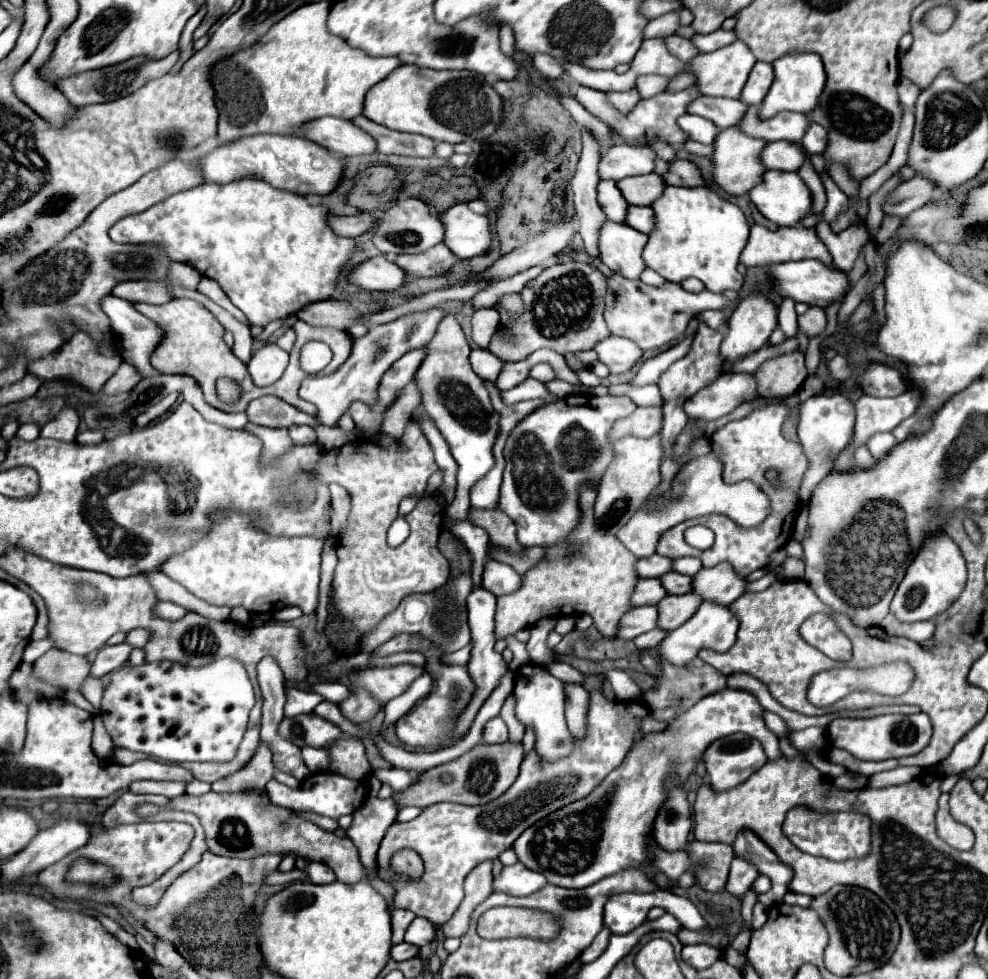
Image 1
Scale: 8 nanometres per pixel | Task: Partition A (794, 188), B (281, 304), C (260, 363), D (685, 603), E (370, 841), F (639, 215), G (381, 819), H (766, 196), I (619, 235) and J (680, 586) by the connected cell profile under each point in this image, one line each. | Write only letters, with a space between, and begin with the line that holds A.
A H
B
C
D
E G
F
I
J

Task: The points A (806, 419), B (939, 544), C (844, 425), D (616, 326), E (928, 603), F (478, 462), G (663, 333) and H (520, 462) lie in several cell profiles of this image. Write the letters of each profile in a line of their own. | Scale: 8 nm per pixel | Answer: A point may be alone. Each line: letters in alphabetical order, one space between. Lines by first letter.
A C
B E
D G
F
H

